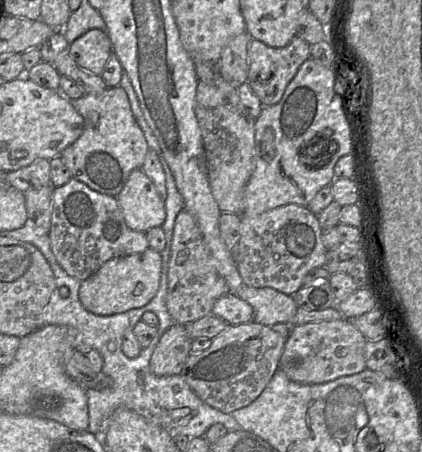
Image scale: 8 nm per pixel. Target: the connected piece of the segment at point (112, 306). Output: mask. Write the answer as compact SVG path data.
M151 247L140 253L112 258L81 282L79 300L87 311L103 316L143 307L159 289L161 268L161 253Z

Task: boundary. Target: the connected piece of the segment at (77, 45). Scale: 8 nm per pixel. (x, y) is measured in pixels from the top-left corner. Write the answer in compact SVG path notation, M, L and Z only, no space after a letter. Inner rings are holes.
M100 29L87 31L69 45L68 51L81 68L98 76L113 54L107 32Z

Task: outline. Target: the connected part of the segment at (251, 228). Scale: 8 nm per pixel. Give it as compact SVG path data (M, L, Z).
M287 204L257 216L241 216L240 239L231 250L244 285L269 287L292 296L311 270L324 266L327 248L318 216L307 206Z

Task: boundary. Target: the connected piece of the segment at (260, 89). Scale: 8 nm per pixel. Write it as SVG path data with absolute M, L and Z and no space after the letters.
M295 36L285 47L275 48L251 39L248 46L248 80L252 91L260 99L263 106L277 104L299 67L310 57L311 45L299 36Z

